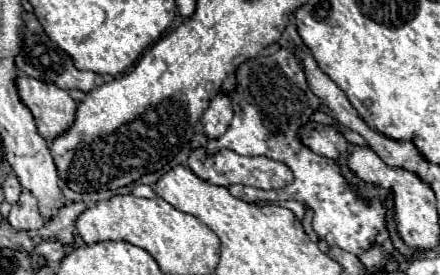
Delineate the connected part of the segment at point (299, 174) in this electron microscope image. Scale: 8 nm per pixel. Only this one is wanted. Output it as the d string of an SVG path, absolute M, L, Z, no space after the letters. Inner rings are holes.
M279 49L275 55L267 55L267 57L257 57L257 59L249 59L243 65L239 65L237 69L237 87L233 91L233 111L235 117L229 125L229 129L225 131L225 135L221 135L221 139L209 141L207 143L207 151L215 153L219 149L233 149L239 155L265 155L269 159L275 161L283 161L289 165L289 169L295 175L293 185L277 189L277 191L261 191L261 189L253 189L253 187L245 187L245 185L231 185L229 193L235 195L237 199L243 199L247 203L257 203L257 201L307 201L307 207L313 211L313 231L321 237L327 239L329 245L337 245L353 255L361 255L363 251L367 251L377 233L385 229L385 205L383 201L375 201L373 205L365 205L361 199L357 199L355 191L351 185L347 185L345 177L341 175L337 163L333 159L321 157L317 153L313 153L311 149L307 149L301 141L299 141L299 127L305 125L309 121L309 115L319 109L321 101L311 93L311 89L307 87L307 81L303 83L303 69L297 61L297 57L285 49Z

